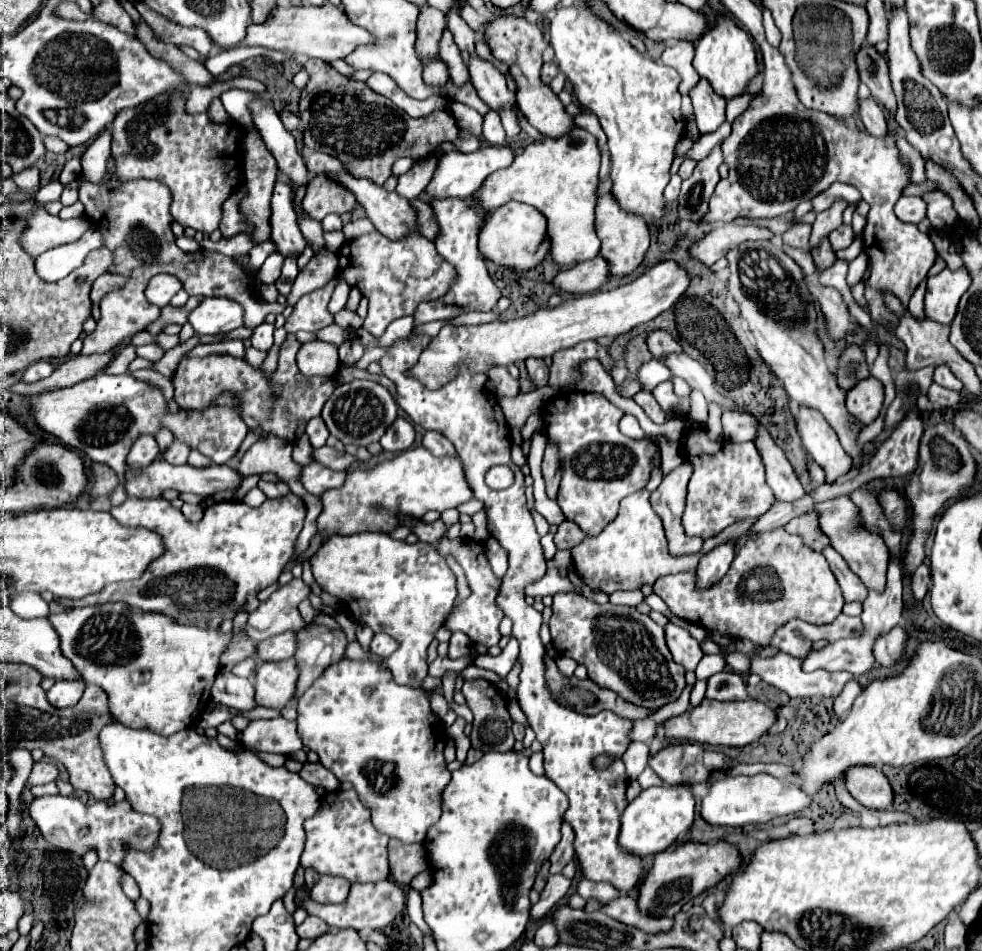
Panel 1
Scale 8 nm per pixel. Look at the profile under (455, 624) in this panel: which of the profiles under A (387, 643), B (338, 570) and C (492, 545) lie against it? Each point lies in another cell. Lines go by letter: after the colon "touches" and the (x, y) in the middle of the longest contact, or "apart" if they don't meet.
A: apart
B: touches (439, 552)
C: touches (489, 563)

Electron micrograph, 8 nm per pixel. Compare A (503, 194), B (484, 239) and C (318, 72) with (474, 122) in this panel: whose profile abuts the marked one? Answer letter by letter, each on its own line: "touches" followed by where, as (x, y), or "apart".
A: apart
B: apart
C: touches (454, 119)

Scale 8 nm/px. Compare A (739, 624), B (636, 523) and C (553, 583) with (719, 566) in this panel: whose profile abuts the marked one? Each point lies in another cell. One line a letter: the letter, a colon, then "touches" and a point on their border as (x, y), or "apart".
A: touches (720, 578)
B: touches (698, 561)
C: apart

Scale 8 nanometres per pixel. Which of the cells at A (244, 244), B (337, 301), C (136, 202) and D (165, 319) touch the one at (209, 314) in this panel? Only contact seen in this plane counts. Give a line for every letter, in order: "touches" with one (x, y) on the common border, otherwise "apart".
A: apart
B: apart
C: touches (231, 300)
D: touches (194, 308)

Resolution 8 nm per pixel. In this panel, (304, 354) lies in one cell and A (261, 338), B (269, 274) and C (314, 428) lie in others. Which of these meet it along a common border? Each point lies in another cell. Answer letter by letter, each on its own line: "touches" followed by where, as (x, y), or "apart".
A: apart
B: apart
C: apart

